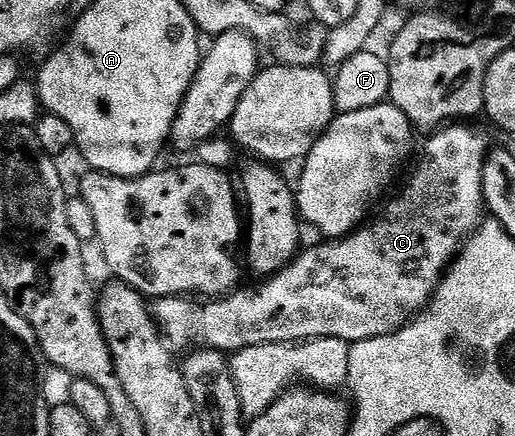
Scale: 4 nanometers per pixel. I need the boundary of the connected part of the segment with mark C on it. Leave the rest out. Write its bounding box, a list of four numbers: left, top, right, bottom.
[152,124,488,352]

